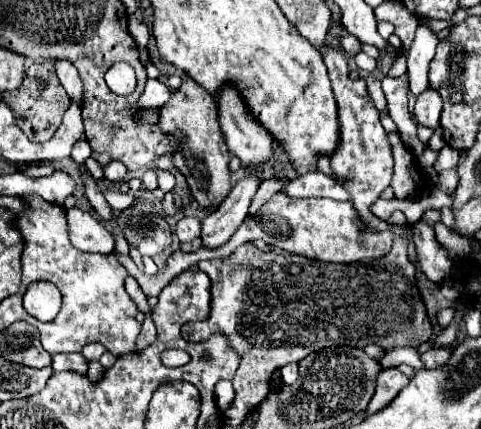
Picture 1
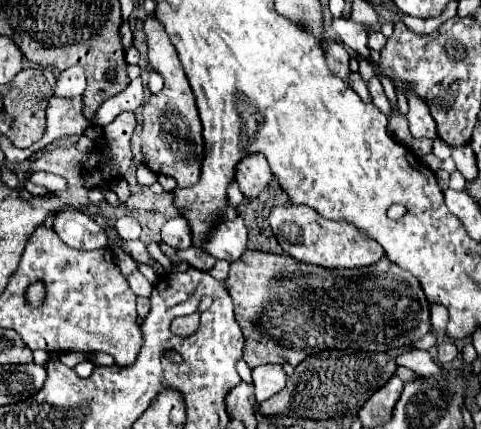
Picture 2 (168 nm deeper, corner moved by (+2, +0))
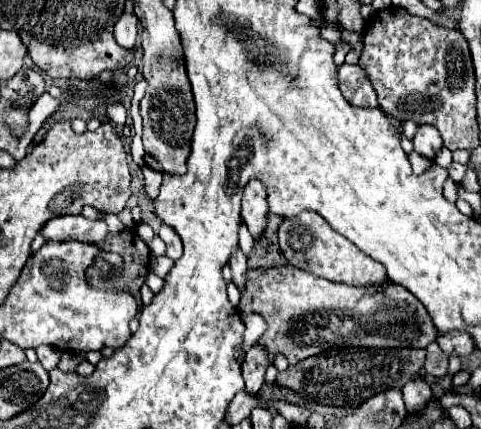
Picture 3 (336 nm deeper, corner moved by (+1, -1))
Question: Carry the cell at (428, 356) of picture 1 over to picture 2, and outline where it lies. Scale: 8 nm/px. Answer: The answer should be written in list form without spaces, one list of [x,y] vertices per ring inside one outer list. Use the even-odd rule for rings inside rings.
[[[440,343],[438,345],[438,361],[444,365],[444,363],[450,363],[454,357],[458,355],[458,349],[454,343]]]

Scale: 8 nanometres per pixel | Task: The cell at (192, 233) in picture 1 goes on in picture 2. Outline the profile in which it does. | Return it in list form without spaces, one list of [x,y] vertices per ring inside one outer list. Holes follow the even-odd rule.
[[[174,217],[162,227],[162,241],[174,249],[188,249],[192,245],[192,231],[184,217]]]

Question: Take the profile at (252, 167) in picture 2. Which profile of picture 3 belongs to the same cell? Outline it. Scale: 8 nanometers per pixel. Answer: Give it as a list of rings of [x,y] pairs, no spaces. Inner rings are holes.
[[[251,180],[247,186],[245,186],[245,192],[243,192],[241,201],[241,218],[253,240],[257,242],[265,230],[265,220],[267,220],[267,194],[265,194],[265,188],[261,186],[261,182],[257,180]]]

